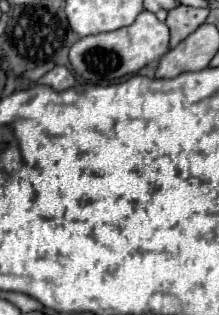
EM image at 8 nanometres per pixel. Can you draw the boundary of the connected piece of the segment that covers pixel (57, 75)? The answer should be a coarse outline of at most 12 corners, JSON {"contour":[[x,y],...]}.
{"contour":[[56,66],[38,84],[54,90],[68,90],[76,84],[74,74]]}

